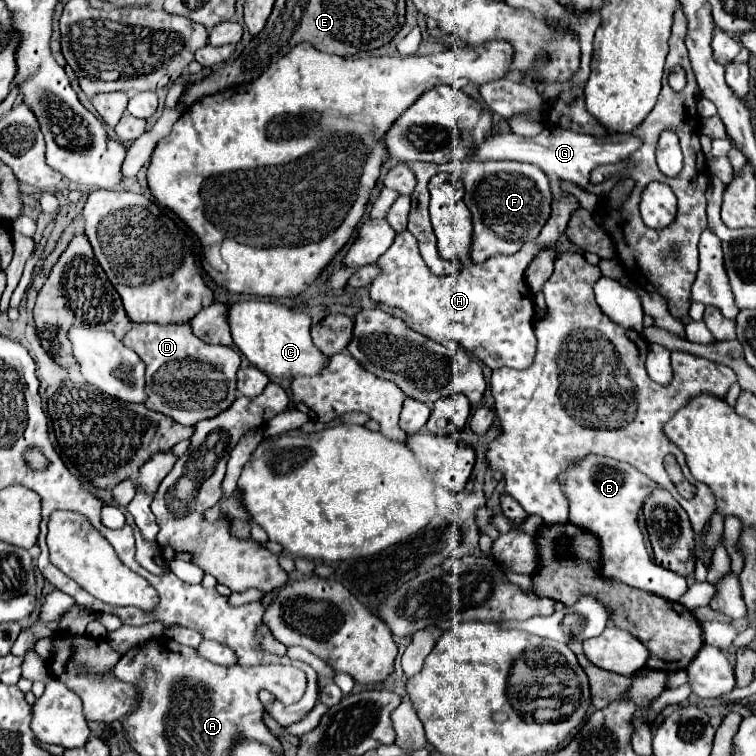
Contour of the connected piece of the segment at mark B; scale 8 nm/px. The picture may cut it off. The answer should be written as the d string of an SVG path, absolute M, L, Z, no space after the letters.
M585 456L581 462L575 462L561 474L559 482L563 484L565 498L569 502L569 522L595 532L603 544L601 574L615 578L627 586L657 594L665 600L677 602L687 592L687 582L683 576L651 564L641 530L637 526L637 510L641 510L647 494L657 488L649 482L645 474L633 470L627 462L617 462L605 456Z

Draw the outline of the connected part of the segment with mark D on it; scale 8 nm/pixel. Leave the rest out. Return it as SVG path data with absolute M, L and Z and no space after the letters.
M153 322L133 324L133 328L125 334L123 344L127 348L135 350L147 366L145 368L145 392L147 392L145 406L149 410L161 412L183 426L195 426L201 420L209 420L209 418L215 418L217 414L225 412L237 398L235 372L241 364L239 354L231 346L207 344L207 342L199 340L191 330L191 322L173 324L173 326L157 326Z

